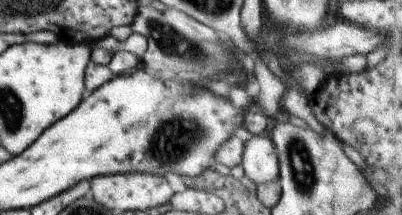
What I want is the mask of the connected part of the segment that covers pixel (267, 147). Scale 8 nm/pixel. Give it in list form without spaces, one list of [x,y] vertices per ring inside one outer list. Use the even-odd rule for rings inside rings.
[[[255,135],[245,141],[240,164],[244,175],[255,186],[275,181],[280,169],[276,149],[269,135]]]

